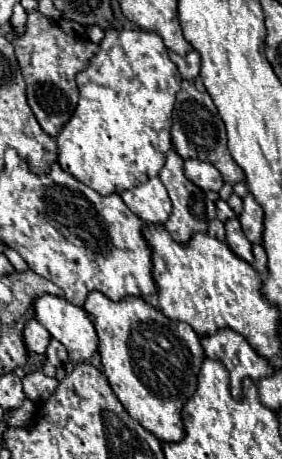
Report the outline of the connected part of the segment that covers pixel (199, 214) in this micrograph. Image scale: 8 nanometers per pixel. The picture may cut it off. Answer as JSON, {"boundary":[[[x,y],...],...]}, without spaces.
{"boundary":[[[172,147],[168,153],[166,153],[166,163],[160,171],[160,179],[164,183],[164,187],[168,189],[168,195],[172,199],[172,213],[170,213],[170,219],[168,223],[164,223],[164,227],[170,231],[170,235],[184,243],[188,241],[194,233],[206,233],[208,229],[208,221],[212,221],[216,217],[216,207],[212,201],[206,201],[206,195],[200,187],[196,187],[186,175],[184,175],[184,159],[176,153],[176,149]]]}

